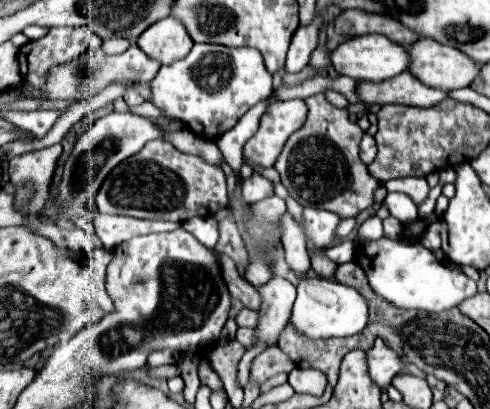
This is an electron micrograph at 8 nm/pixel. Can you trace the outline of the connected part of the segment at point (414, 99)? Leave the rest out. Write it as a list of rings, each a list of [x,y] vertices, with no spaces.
[[[403,72],[403,76],[395,76],[395,80],[361,82],[357,92],[367,104],[407,104],[421,108],[431,108],[449,96],[447,90],[425,86],[411,72]]]

